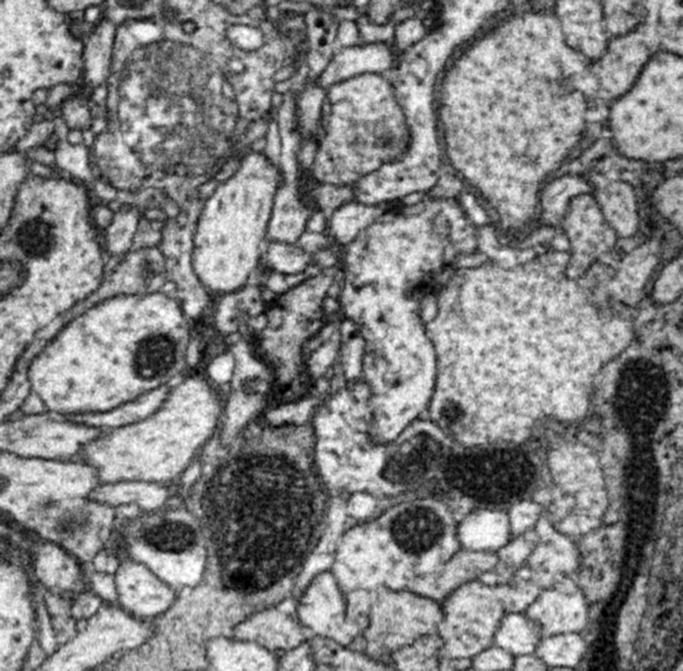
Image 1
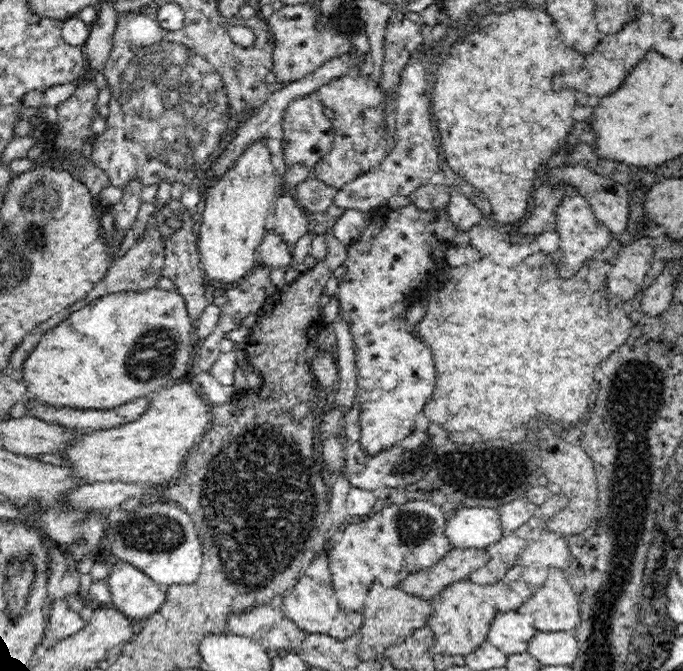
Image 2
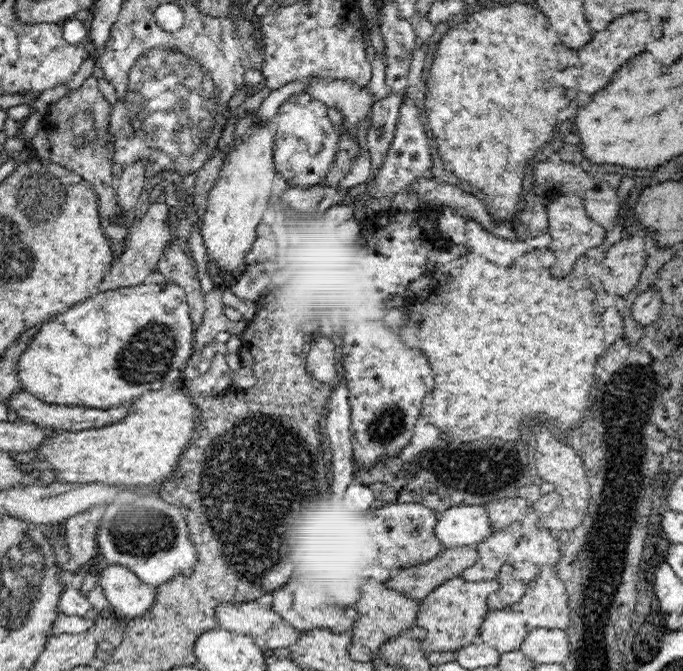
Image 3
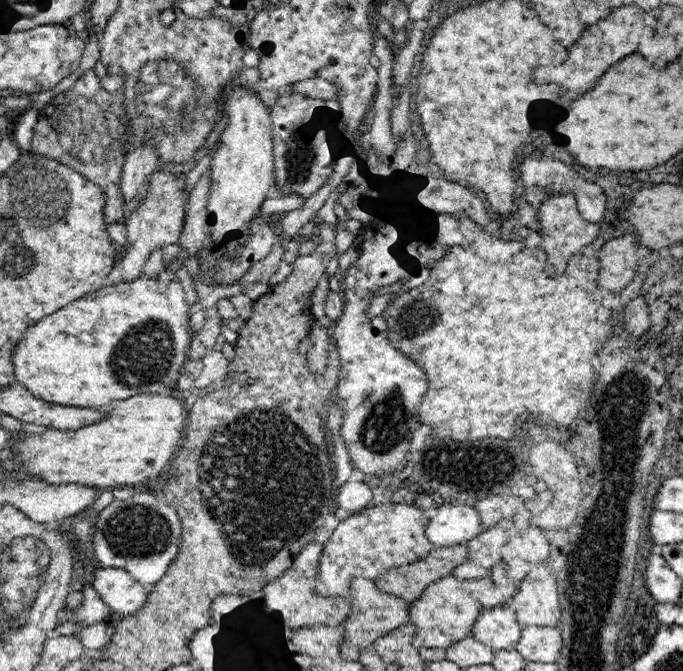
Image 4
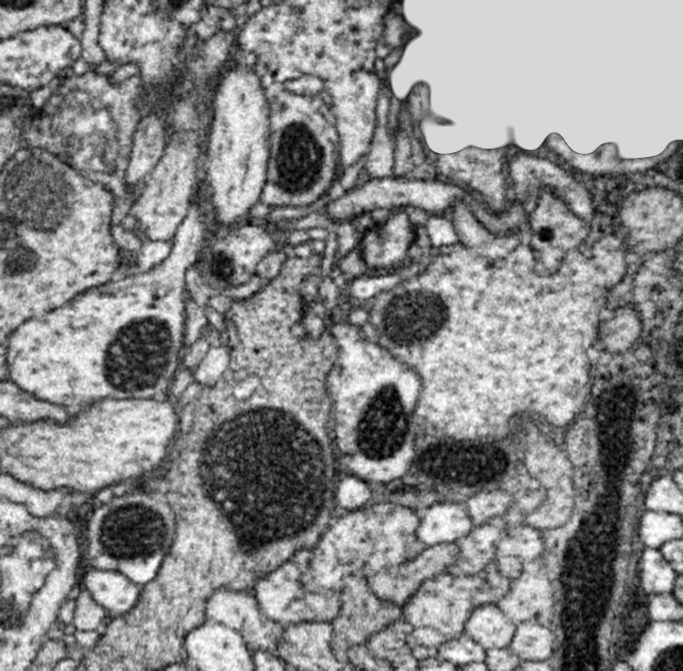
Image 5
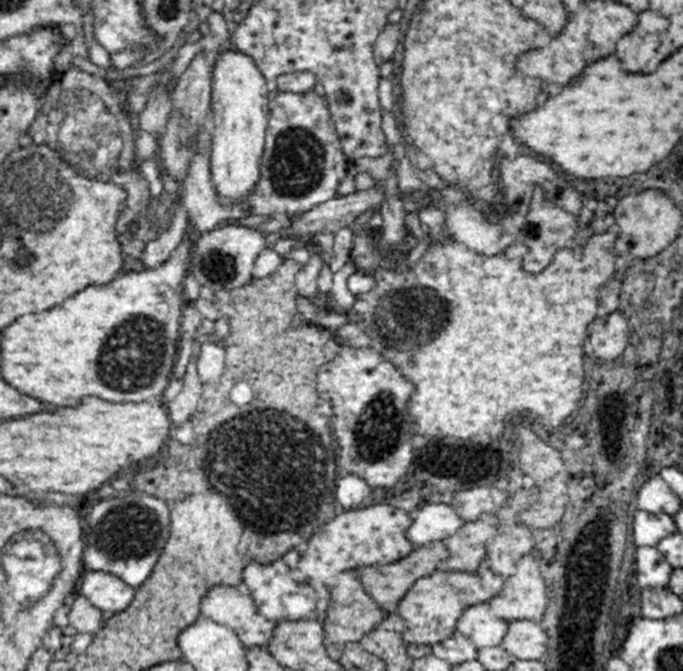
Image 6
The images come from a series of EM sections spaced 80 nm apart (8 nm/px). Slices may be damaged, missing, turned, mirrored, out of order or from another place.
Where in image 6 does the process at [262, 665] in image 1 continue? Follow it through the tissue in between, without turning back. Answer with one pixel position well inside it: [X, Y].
[216, 651]

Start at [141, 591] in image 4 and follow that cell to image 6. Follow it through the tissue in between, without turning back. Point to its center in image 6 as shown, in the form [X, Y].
[108, 592]

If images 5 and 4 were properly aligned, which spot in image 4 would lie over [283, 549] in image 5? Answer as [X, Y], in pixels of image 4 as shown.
[283, 549]

